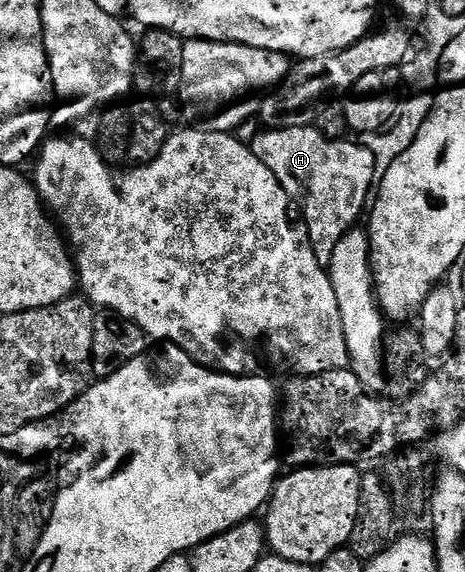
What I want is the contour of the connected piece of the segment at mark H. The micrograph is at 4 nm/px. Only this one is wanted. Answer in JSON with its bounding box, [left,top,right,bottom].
[252,126,376,268]

